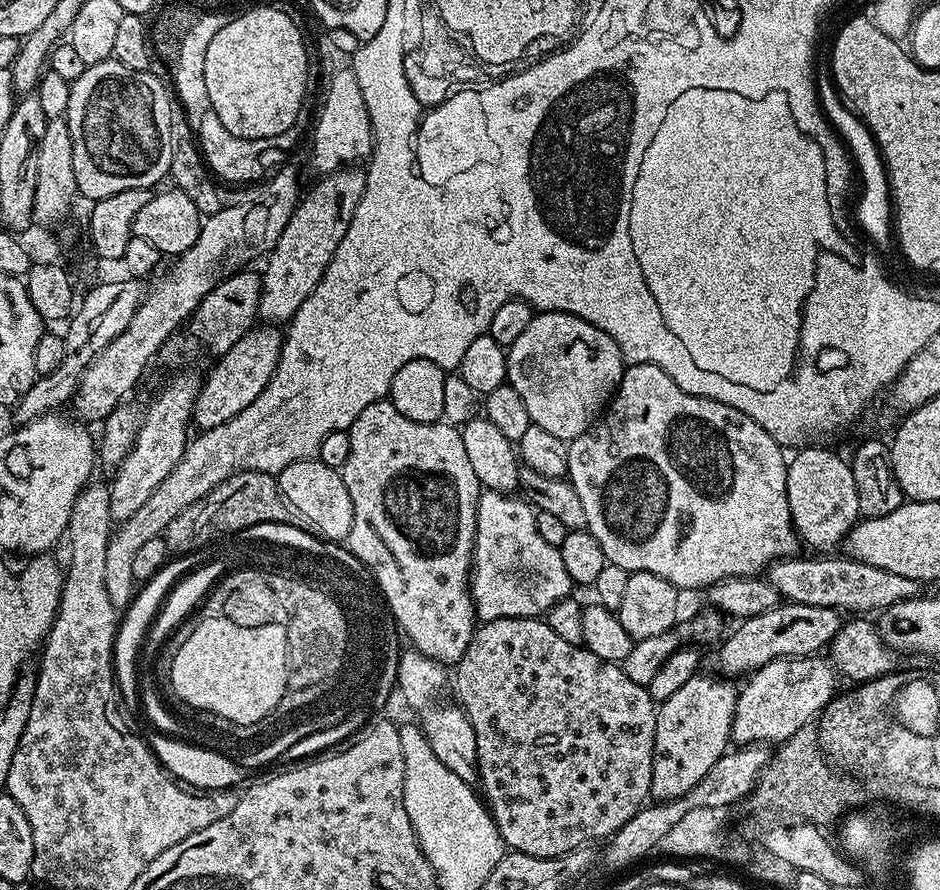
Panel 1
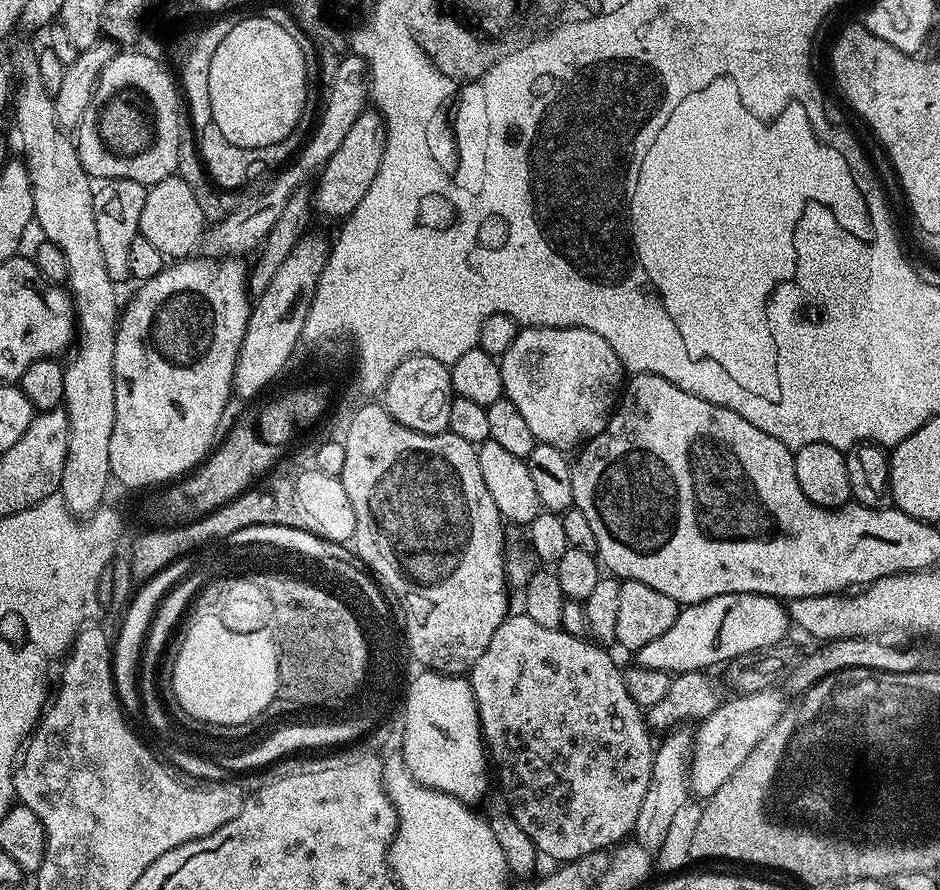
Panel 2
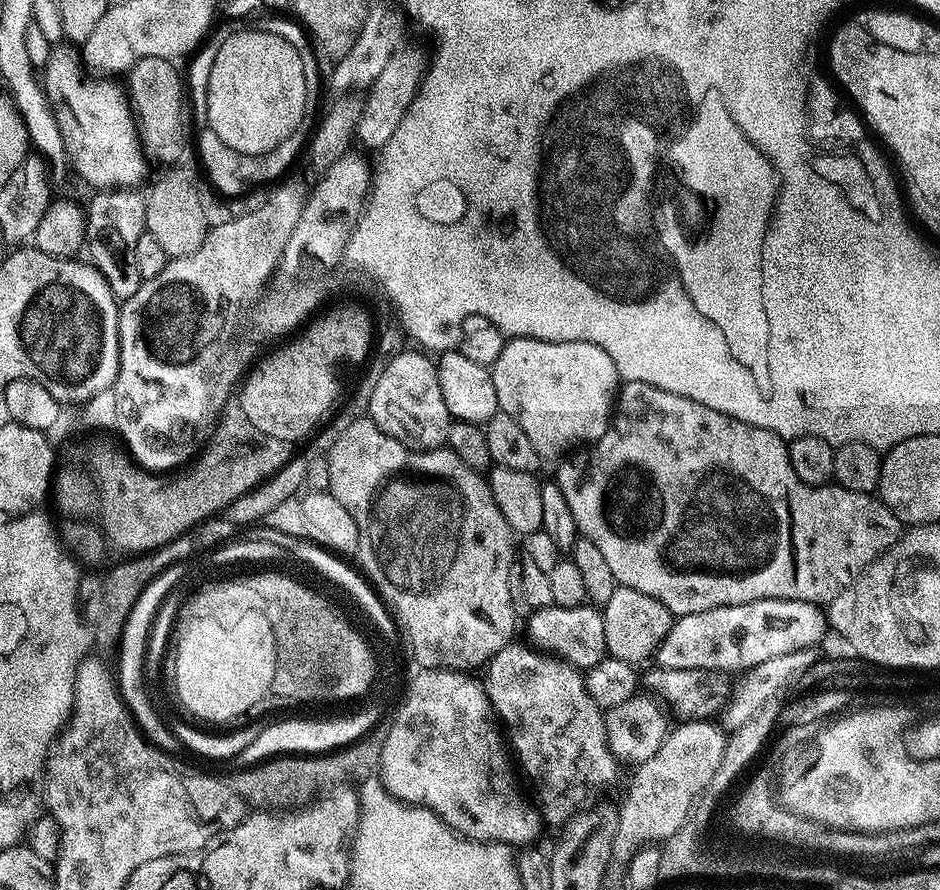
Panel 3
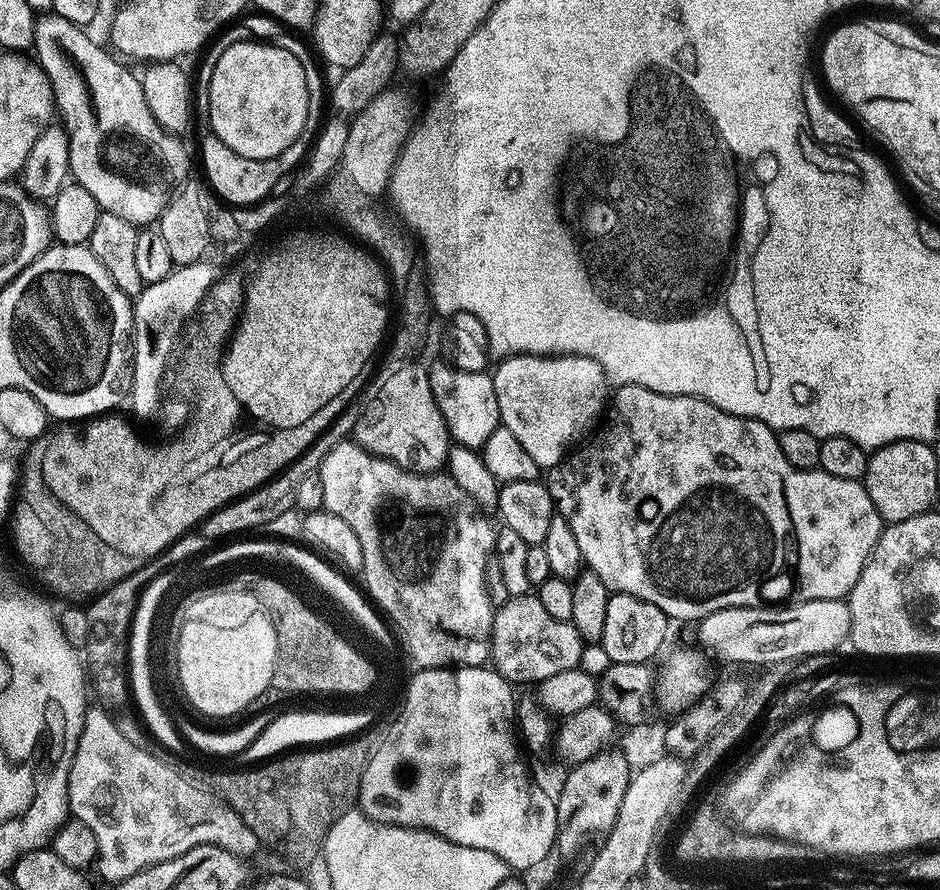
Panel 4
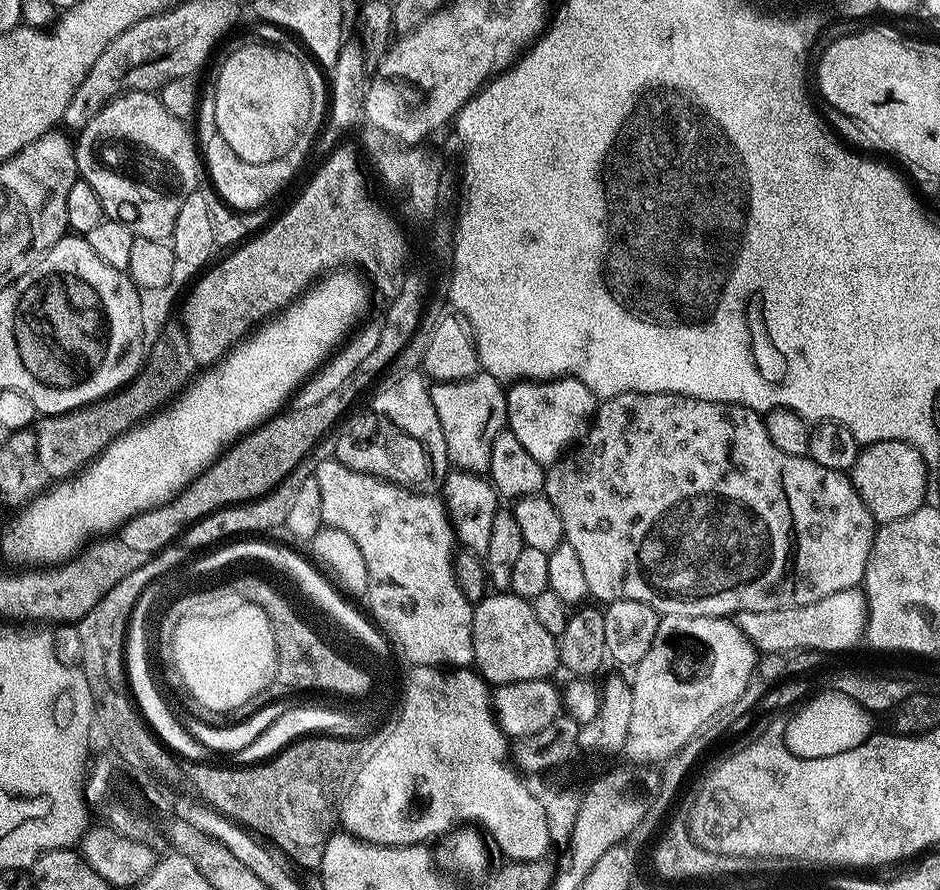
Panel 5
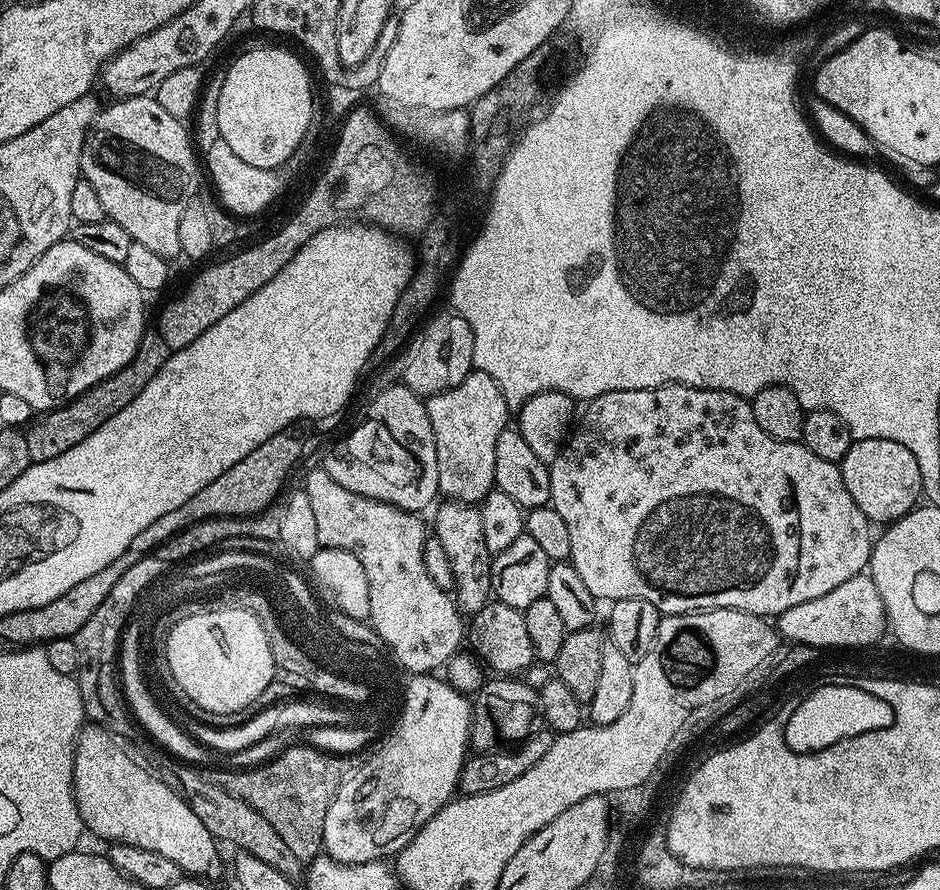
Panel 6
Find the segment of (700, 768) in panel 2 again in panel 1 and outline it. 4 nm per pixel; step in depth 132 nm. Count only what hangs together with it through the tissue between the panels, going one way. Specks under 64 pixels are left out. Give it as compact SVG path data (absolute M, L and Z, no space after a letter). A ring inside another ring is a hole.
M819 655L814 656L787 656L781 660L770 662L758 671L747 677L745 688L739 689L736 697L736 709L732 722L732 740L737 745L763 744L765 742L783 742L798 733L803 727L811 725L820 712L838 692L836 680L838 673L827 659L820 660Z

